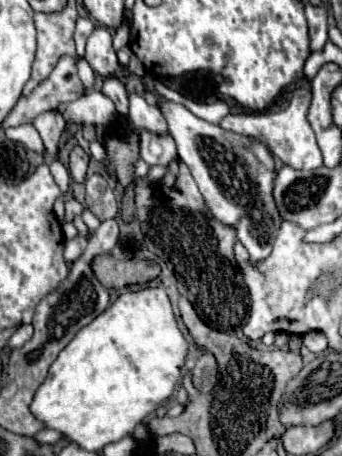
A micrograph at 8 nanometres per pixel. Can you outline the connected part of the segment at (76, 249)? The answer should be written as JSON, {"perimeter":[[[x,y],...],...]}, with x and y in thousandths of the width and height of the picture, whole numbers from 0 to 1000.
{"perimeter":[[[246,520],[199,524],[199,529],[187,533],[187,568],[193,568],[199,577],[211,577],[211,572],[222,572],[222,568],[246,555],[246,546],[251,546],[251,524],[246,524]]]}

